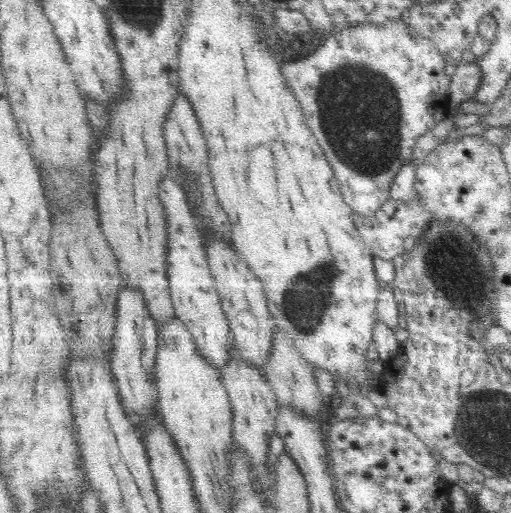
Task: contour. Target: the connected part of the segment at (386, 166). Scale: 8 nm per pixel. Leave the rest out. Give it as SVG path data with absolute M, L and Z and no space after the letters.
M401 19L397 21L389 20L385 24L371 23L346 27L340 32L328 34L319 44L319 48L311 56L281 64L281 73L285 77L286 84L295 94L297 101L301 105L303 114L305 115L305 123L313 131L313 136L317 139L317 142L324 151L326 160L332 167L335 178L339 183L342 197L347 203L347 206L350 206L350 209L354 211L354 214L367 218L367 216L375 214L385 200L391 201L389 188L395 176L397 176L397 172L404 166L403 162L407 164L418 154L416 150L418 138L429 134L431 128L435 128L438 122L443 122L445 116L449 114L450 93L448 87L451 83L451 77L445 73L447 66L450 65L442 58L435 44L431 43L427 38L419 36L417 32L414 32Z

